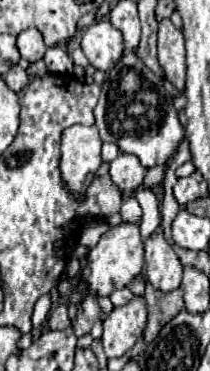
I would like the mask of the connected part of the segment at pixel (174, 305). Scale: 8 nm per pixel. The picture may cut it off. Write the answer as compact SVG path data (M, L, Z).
M146 283L144 299L150 307L150 319L148 319L148 325L144 331L144 343L152 343L156 339L156 335L160 333L160 329L184 309L182 295L184 295L184 291L180 287L170 293L162 293L162 291L154 289L150 283Z

